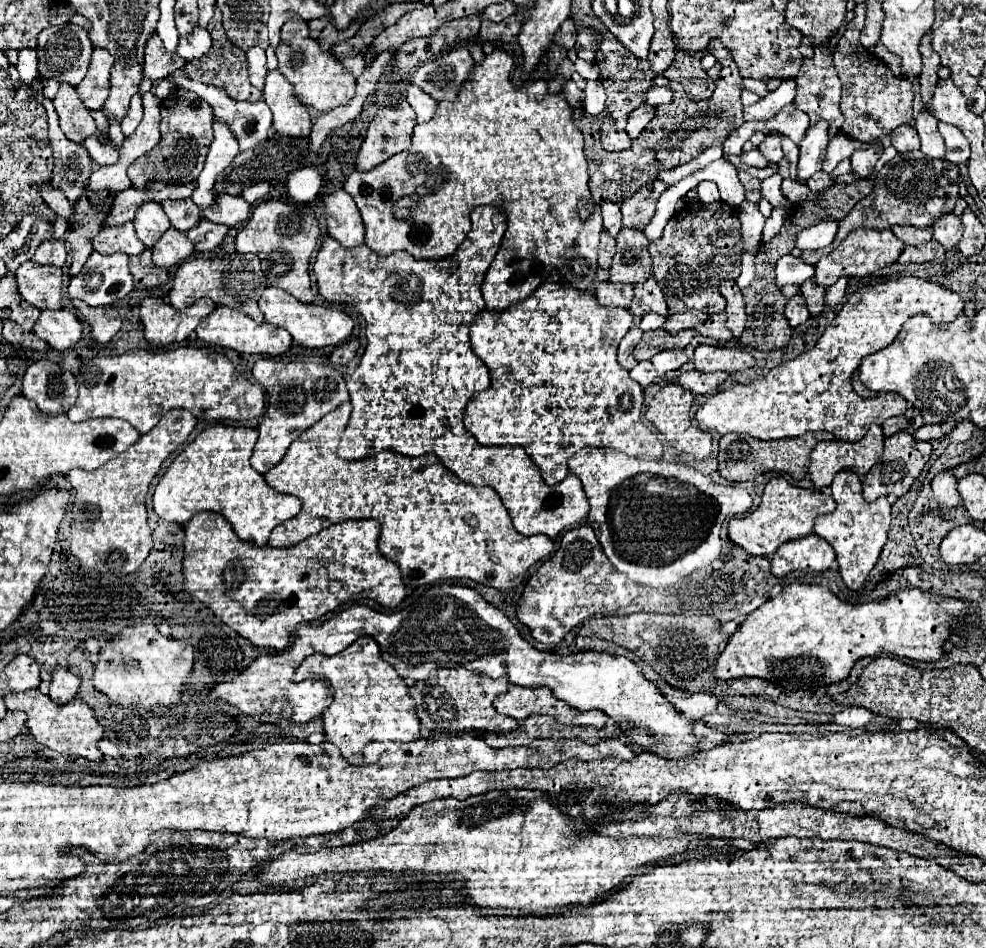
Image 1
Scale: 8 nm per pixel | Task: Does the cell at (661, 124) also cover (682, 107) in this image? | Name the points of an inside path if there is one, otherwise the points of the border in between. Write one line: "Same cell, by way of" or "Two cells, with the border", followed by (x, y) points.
Same cell, by way of (673, 121)

